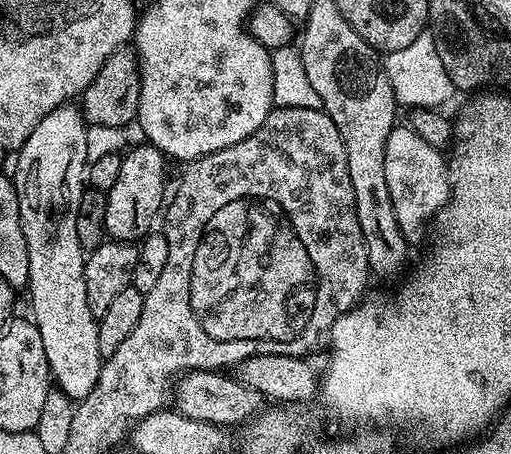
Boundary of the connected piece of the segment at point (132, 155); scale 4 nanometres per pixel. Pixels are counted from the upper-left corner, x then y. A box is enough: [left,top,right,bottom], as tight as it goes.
[105,142,167,241]

